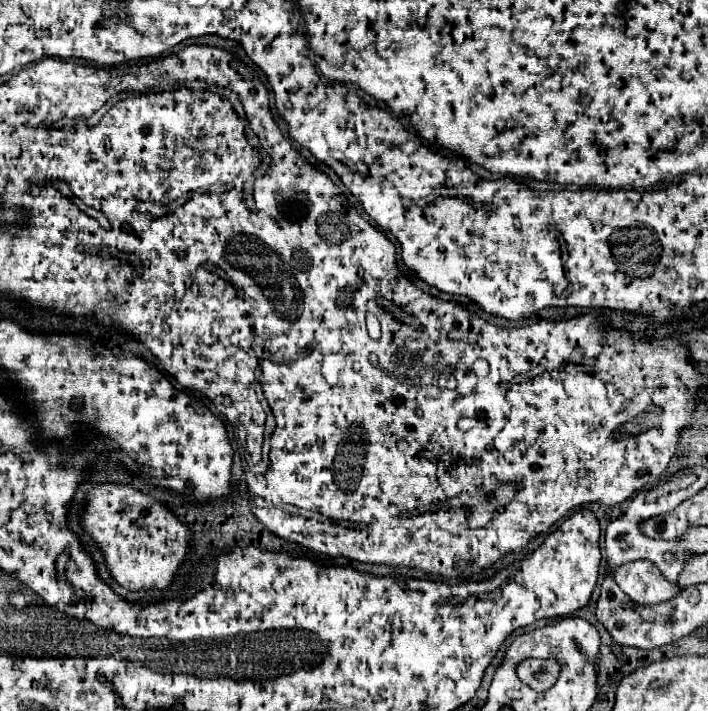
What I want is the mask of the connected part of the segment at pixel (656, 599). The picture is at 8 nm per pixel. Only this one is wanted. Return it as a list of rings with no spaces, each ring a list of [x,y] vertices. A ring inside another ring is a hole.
[[[633,560],[613,568],[613,577],[620,589],[635,598],[637,604],[661,604],[679,594],[679,586],[671,584],[653,562]]]

